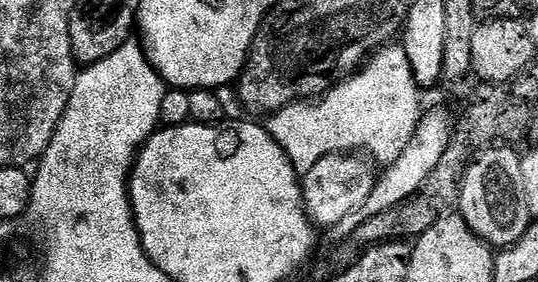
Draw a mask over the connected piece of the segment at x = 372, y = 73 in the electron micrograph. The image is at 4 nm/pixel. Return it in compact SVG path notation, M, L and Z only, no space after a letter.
M390 43L385 48L378 49L356 73L334 85L328 93L312 101L296 101L294 105L283 107L272 114L268 118L267 128L275 143L283 147L287 159L301 175L311 171L311 167L315 167L319 159L332 153L356 154L360 151L372 158L378 166L388 167L395 164L403 154L403 149L415 135L417 124L421 121L423 108L420 92L422 93L422 90L411 71L404 44Z

